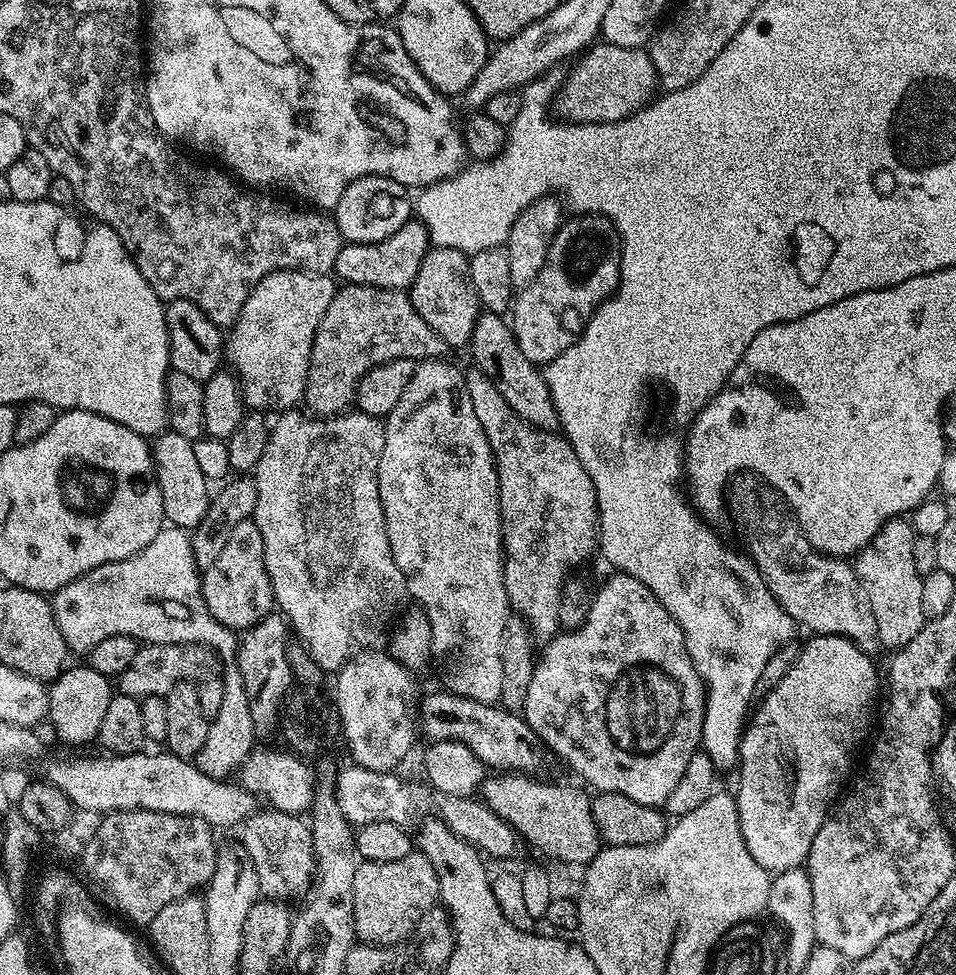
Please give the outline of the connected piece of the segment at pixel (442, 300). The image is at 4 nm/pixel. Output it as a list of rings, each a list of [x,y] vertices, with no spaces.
[[[429,247],[422,266],[418,266],[418,278],[414,278],[410,295],[414,310],[422,314],[422,322],[447,342],[449,349],[467,349],[472,343],[474,326],[482,311],[480,299],[470,278],[469,257],[453,248]]]

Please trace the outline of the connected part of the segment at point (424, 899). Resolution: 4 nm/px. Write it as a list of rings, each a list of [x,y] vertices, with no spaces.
[[[419,850],[398,862],[357,863],[354,874],[354,918],[356,935],[370,944],[396,944],[406,939],[418,922],[437,903],[438,874],[434,874],[431,859]]]

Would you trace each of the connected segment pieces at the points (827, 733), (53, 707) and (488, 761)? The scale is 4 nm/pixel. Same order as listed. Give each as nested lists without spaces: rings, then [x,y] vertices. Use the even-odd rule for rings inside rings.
[[[813,635],[811,639],[812,641],[805,648],[801,647],[797,651],[795,660],[787,665],[785,672],[788,673],[773,686],[772,693],[761,704],[759,701],[755,705],[740,738],[740,758],[738,761],[740,785],[734,789],[734,795],[740,815],[742,838],[746,842],[746,850],[750,850],[750,854],[754,854],[754,862],[758,862],[758,866],[762,866],[770,874],[801,867],[807,861],[810,846],[814,842],[814,834],[818,834],[818,830],[828,819],[834,801],[841,795],[842,789],[845,787],[844,779],[847,778],[848,767],[852,764],[852,751],[855,750],[856,743],[863,738],[864,731],[867,730],[868,723],[872,720],[872,707],[876,704],[876,664],[872,661],[873,657],[862,651],[853,640],[847,640],[844,636]]]
[[[70,666],[59,676],[57,680],[51,681],[48,688],[48,714],[47,719],[52,720],[52,728],[56,736],[64,744],[88,744],[97,739],[100,735],[102,718],[106,715],[106,706],[110,706],[114,695],[114,684],[109,677],[98,674],[98,670],[87,666]]]
[[[443,690],[432,692],[423,700],[424,697],[418,704],[418,712],[420,708],[420,724],[418,720],[418,728],[419,731],[421,728],[428,735],[427,739],[429,741],[457,740],[462,742],[462,746],[470,746],[470,750],[474,750],[474,754],[478,754],[478,758],[482,758],[485,769],[495,770],[500,774],[539,773],[536,771],[544,764],[546,749],[544,742],[536,737],[534,730],[524,721],[523,715],[510,712],[503,706],[474,702],[470,698],[462,698],[461,696],[456,696],[453,692],[445,692]]]

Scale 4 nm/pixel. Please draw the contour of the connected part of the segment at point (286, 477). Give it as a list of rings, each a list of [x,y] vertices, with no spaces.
[[[289,410],[279,417],[277,424],[271,425],[266,450],[262,450],[262,458],[258,458],[258,466],[254,473],[258,502],[254,517],[258,530],[262,534],[264,561],[268,576],[272,579],[272,595],[277,609],[286,617],[291,631],[301,636],[303,647],[309,652],[316,664],[325,672],[335,674],[341,666],[358,653],[371,649],[372,644],[388,628],[400,599],[405,599],[406,585],[402,570],[398,570],[398,562],[394,562],[390,550],[390,538],[386,534],[386,518],[382,510],[382,502],[378,494],[378,462],[384,449],[384,420],[379,416],[371,416],[359,410],[341,412],[338,416],[317,418],[300,410]]]

